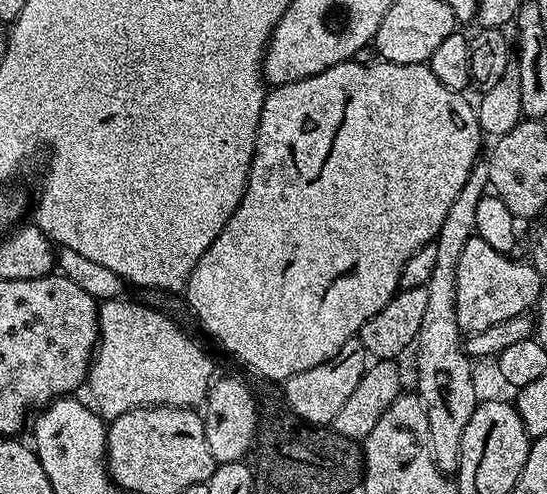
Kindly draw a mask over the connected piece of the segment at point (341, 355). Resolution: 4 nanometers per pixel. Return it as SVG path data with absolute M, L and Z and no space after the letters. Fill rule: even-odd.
M358 337L351 338L345 344L341 344L341 349L338 352L333 352L333 356L329 356L329 360L316 364L313 368L305 368L305 372L297 372L292 378L286 379L285 401L287 407L297 416L301 416L301 420L311 422L315 426L331 426L334 418L344 407L345 400L348 400L349 396L356 391L357 384L360 383L368 367L369 355L367 349L362 346Z

